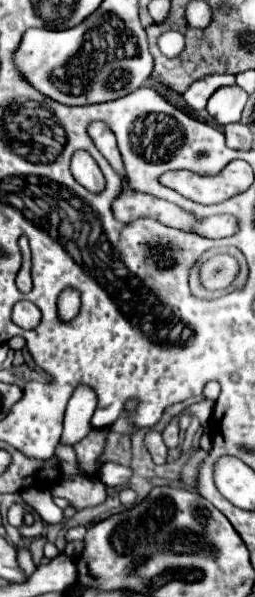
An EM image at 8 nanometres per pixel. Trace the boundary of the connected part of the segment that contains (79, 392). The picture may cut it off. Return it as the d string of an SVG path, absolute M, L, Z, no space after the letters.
M79 386L69 404L67 404L67 412L65 412L65 430L61 436L63 444L77 444L81 438L85 438L89 434L91 426L91 416L93 410L97 406L97 396L91 388L87 386Z

